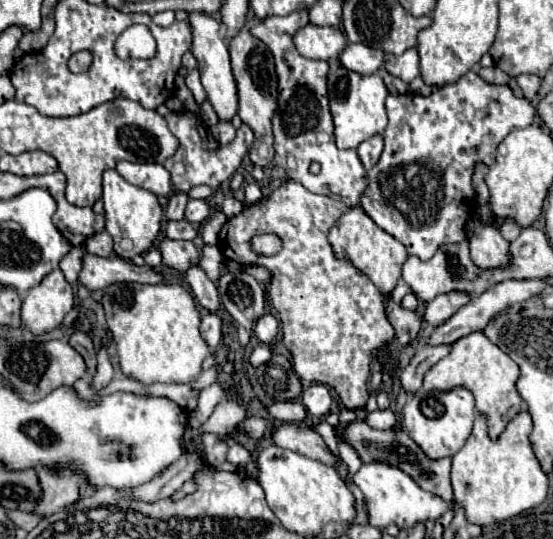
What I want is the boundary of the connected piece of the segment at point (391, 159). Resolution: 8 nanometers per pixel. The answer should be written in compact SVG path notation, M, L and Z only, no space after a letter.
M467 71L459 81L435 89L427 97L419 93L389 95L385 107L389 115L389 125L383 133L385 149L377 165L367 171L367 187L361 195L361 207L381 229L399 239L409 255L417 255L425 261L431 259L441 245L467 239L465 227L475 205L475 187L471 183L475 163L483 161L491 165L501 139L515 127L531 125L535 109L527 99L515 97L507 85L487 83L475 71Z

